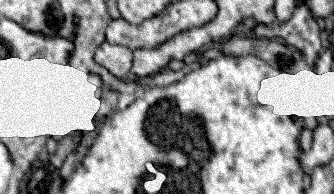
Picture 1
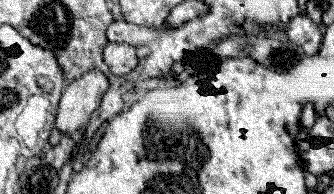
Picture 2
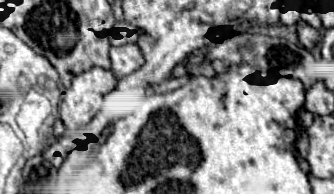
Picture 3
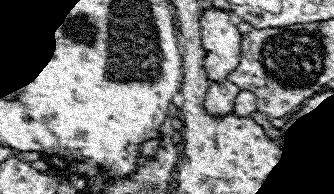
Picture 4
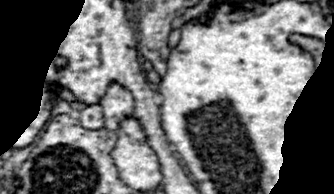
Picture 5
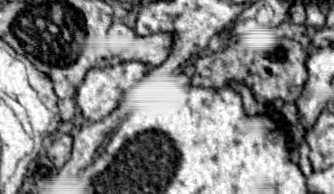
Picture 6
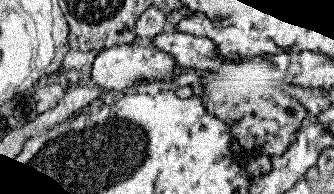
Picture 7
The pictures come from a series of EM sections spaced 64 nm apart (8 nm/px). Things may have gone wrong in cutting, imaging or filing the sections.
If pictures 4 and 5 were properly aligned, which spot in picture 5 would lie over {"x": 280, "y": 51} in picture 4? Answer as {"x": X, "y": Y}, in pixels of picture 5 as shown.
{"x": 76, "y": 178}

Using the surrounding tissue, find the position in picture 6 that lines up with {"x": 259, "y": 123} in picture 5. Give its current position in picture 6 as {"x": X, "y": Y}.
{"x": 177, "y": 192}

